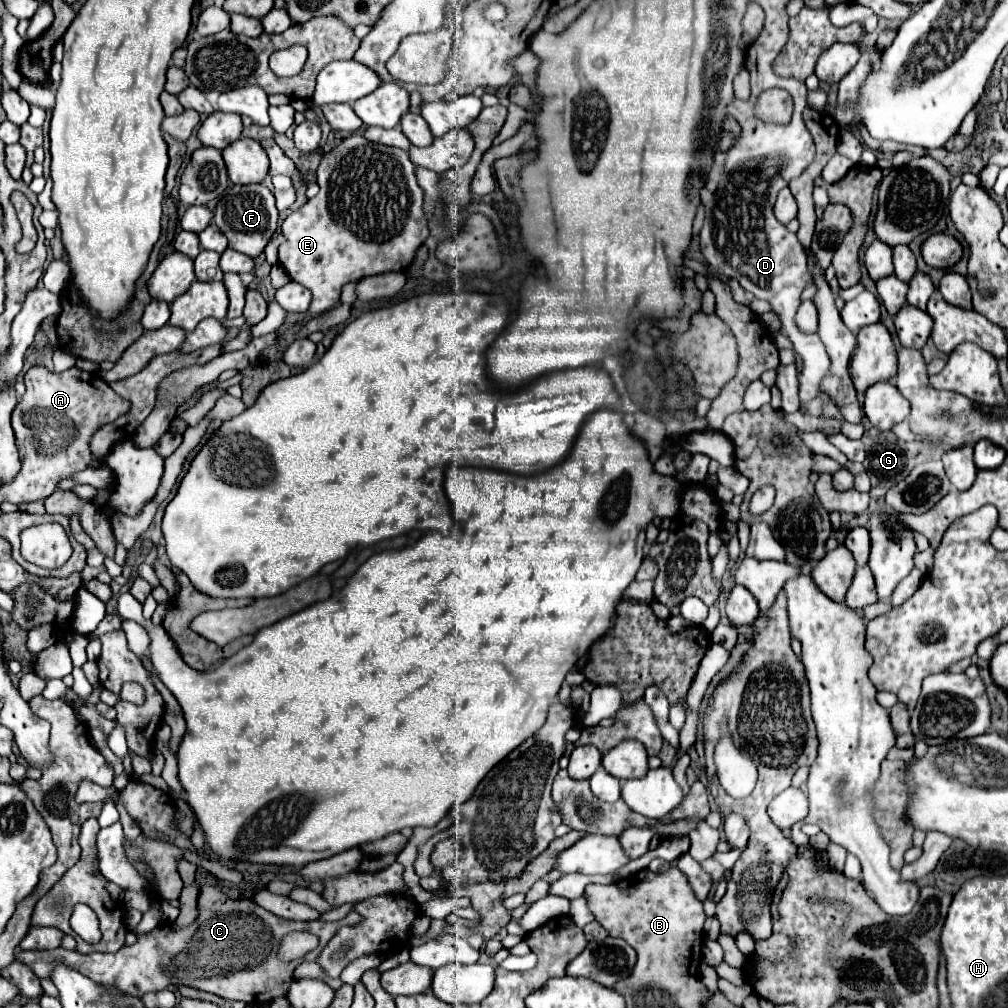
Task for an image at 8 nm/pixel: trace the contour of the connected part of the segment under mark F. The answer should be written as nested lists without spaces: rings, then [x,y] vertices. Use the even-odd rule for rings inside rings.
[[[235,184],[219,200],[213,222],[227,236],[229,248],[243,252],[251,258],[257,258],[269,244],[271,236],[275,234],[277,218],[279,218],[279,212],[275,208],[275,198],[269,192],[269,188],[265,188],[263,184],[245,184],[245,186]]]

